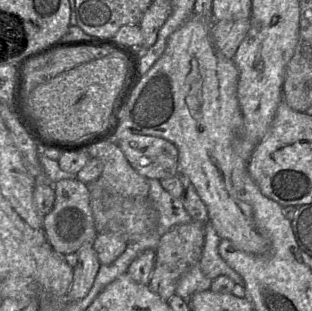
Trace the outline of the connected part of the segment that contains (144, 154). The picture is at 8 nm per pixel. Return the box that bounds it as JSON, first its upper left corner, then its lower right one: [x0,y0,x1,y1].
[117,134,178,180]

